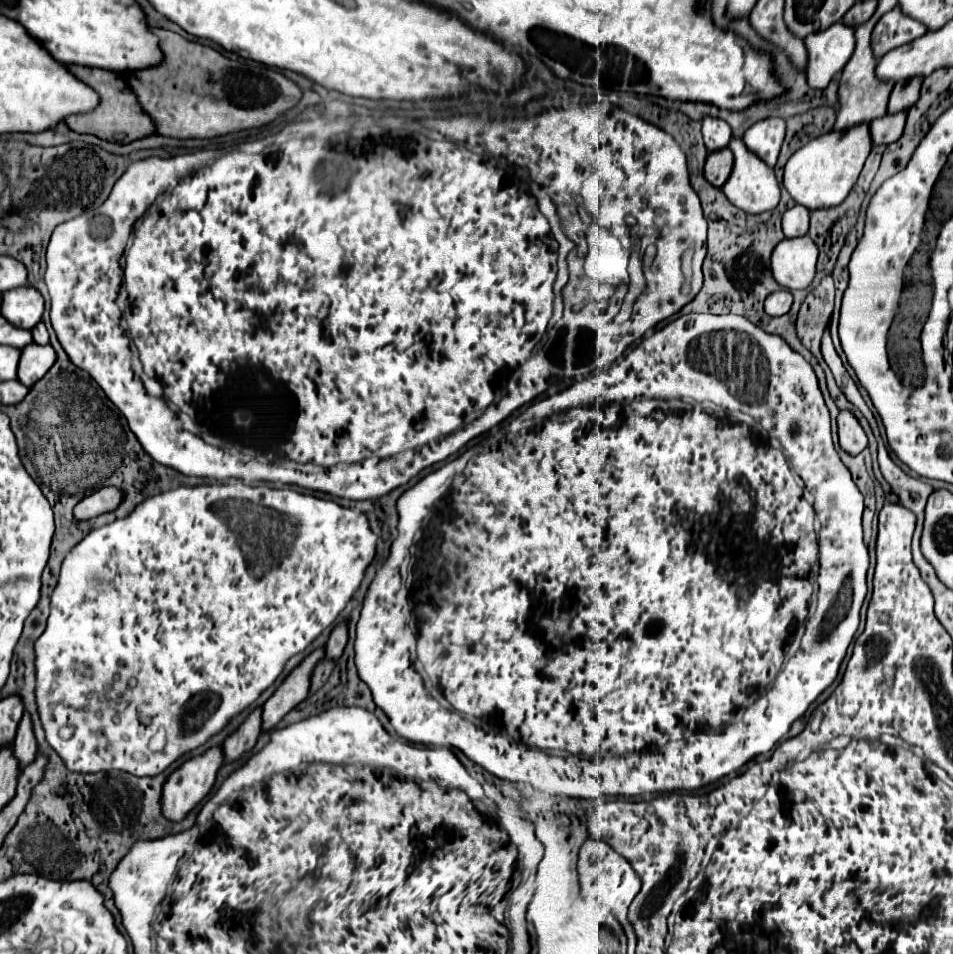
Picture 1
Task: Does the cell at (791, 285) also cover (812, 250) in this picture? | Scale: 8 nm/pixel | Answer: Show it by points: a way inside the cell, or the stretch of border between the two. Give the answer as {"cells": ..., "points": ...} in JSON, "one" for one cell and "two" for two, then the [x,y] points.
{"cells":"one","points":[[797,267]]}

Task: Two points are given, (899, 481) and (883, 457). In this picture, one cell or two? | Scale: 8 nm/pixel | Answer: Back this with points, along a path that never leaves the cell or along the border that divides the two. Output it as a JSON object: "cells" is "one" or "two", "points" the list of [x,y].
{"cells":"one","points":[[896,482]]}

